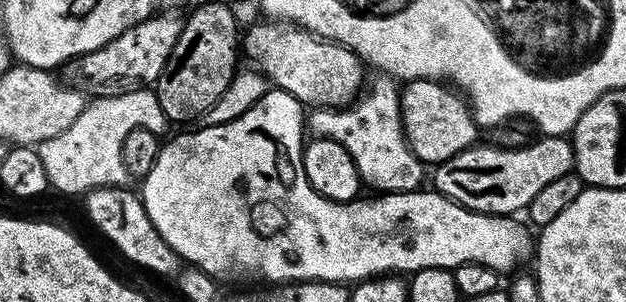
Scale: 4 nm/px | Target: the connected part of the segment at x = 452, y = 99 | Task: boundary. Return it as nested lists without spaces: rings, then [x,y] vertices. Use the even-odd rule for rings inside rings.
[[[412,79],[400,90],[399,110],[402,113],[403,129],[411,151],[425,165],[438,165],[472,146],[478,139],[479,126],[476,124],[470,104],[454,88],[431,79]]]

